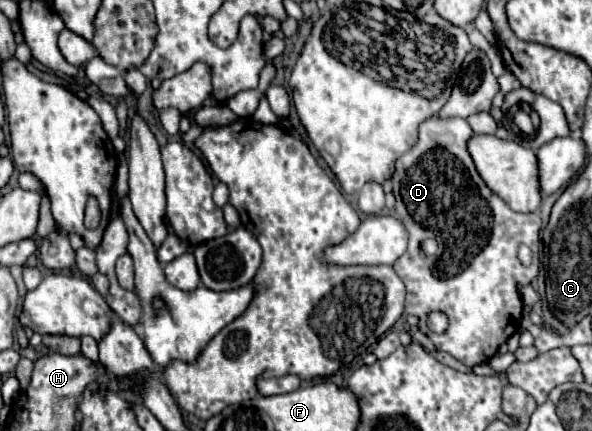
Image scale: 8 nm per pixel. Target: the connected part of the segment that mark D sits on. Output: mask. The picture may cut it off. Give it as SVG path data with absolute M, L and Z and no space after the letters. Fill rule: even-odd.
M430 116L418 126L416 146L398 160L396 172L392 176L396 216L406 226L410 244L408 250L394 262L394 270L406 284L404 310L406 314L420 318L420 332L430 336L438 350L452 354L466 366L476 366L488 362L498 352L498 346L504 344L520 326L522 298L518 284L532 282L538 276L542 220L538 214L518 214L510 210L510 206L498 198L486 186L486 182L482 182L466 150L466 138L470 138L470 134L472 128L464 118ZM520 244L530 246L534 254L530 266L522 266L516 256L516 248ZM436 310L448 316L448 330L444 334L434 334L428 328L428 314Z

